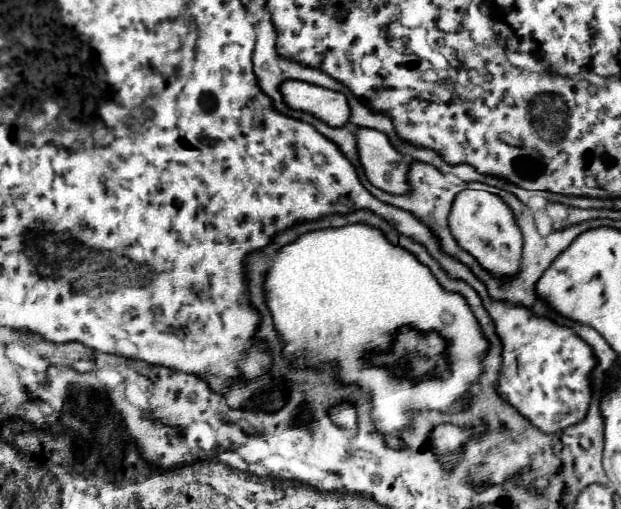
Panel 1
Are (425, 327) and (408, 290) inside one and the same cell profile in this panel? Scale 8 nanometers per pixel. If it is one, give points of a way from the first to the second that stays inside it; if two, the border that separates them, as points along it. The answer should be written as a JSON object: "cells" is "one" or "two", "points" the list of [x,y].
{"cells":"one","points":[[413,309]]}

